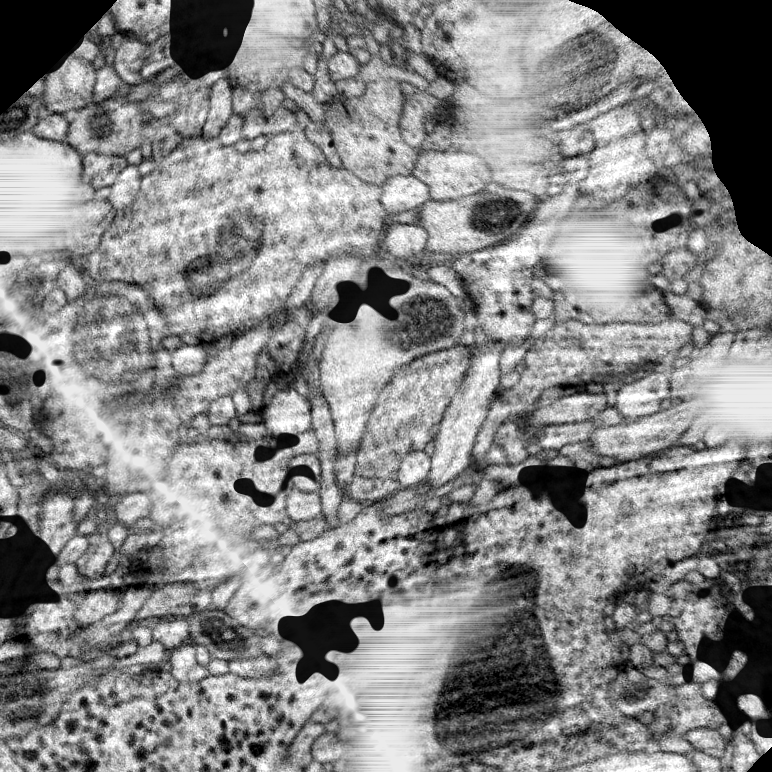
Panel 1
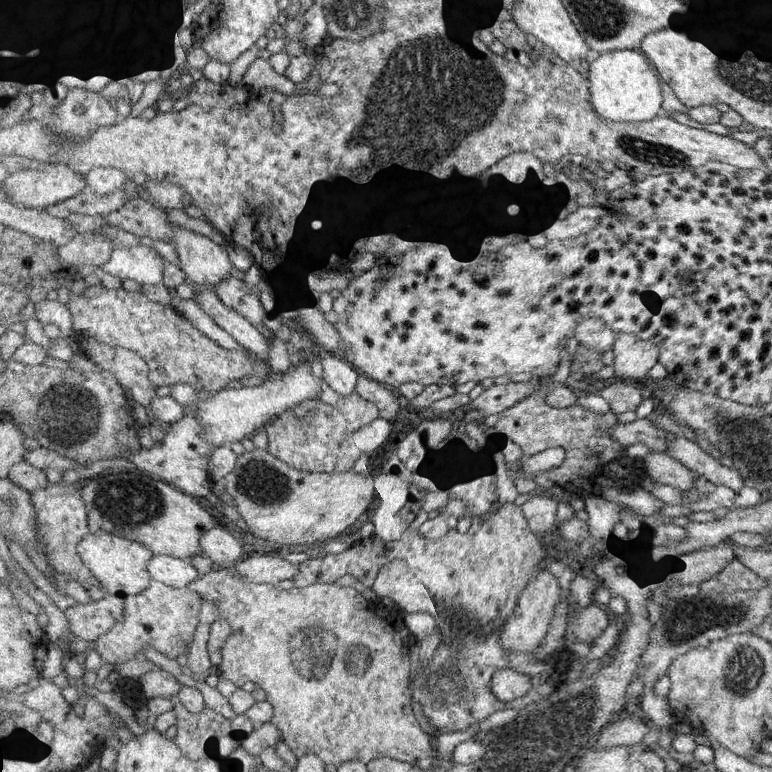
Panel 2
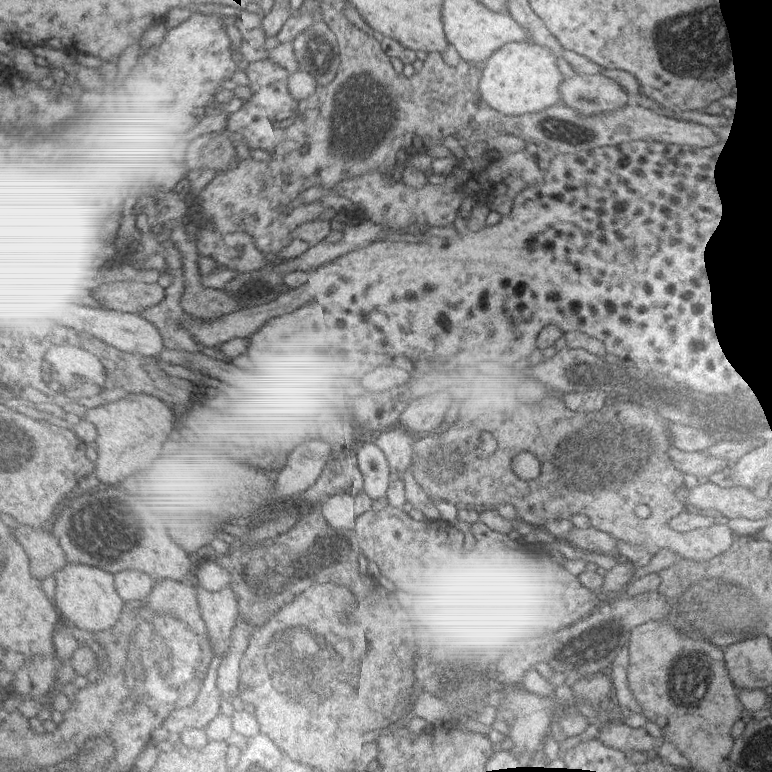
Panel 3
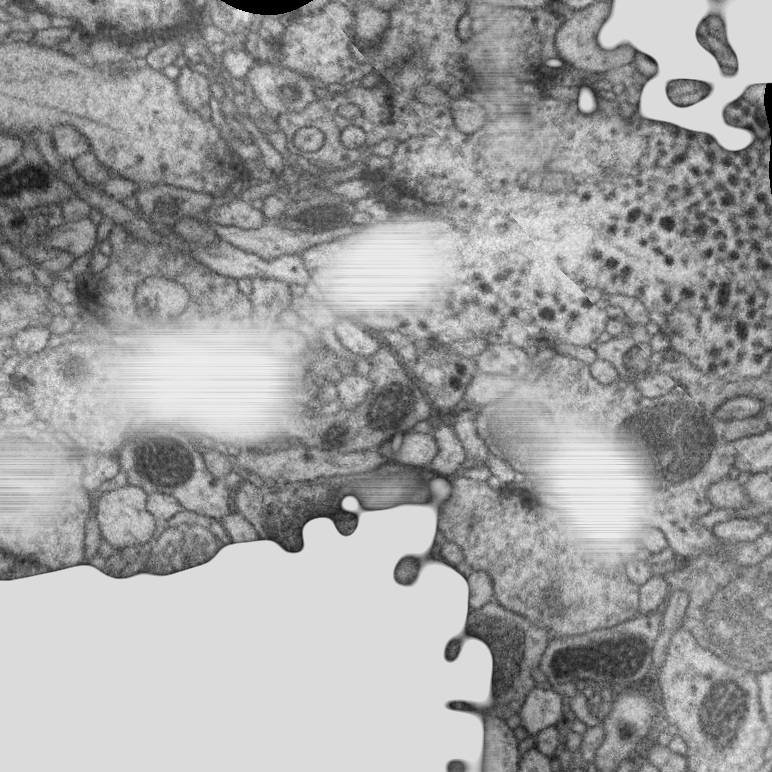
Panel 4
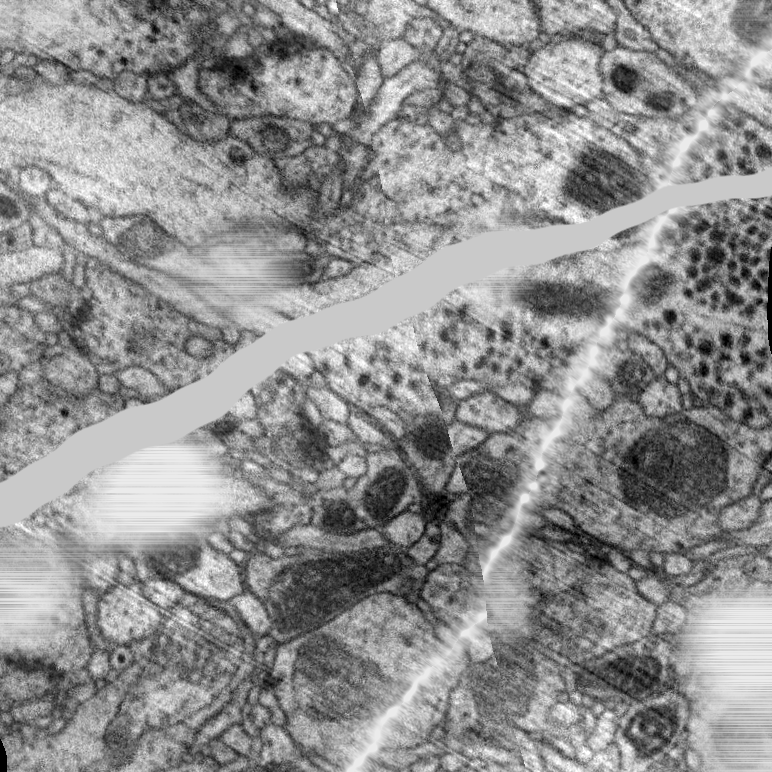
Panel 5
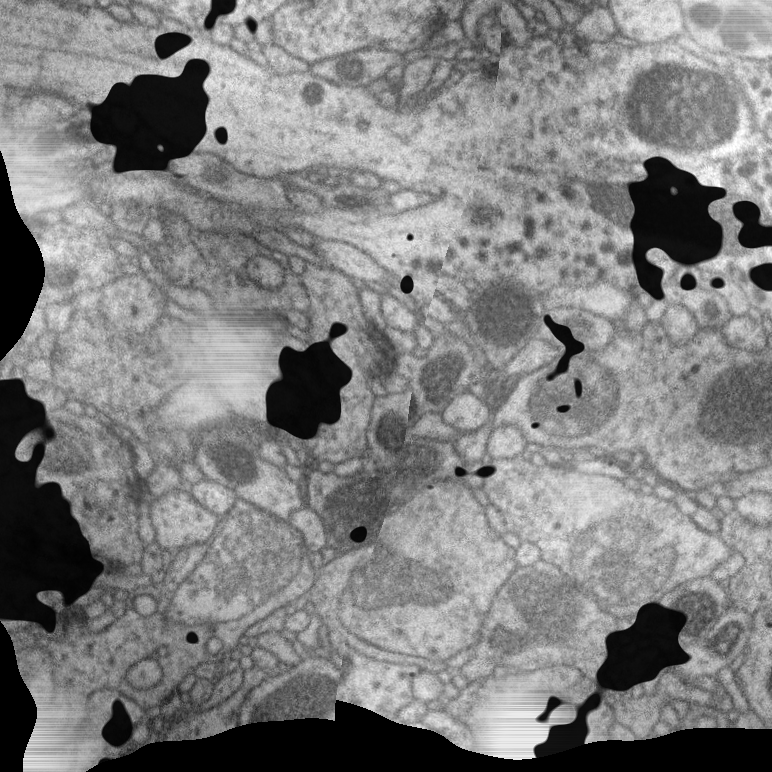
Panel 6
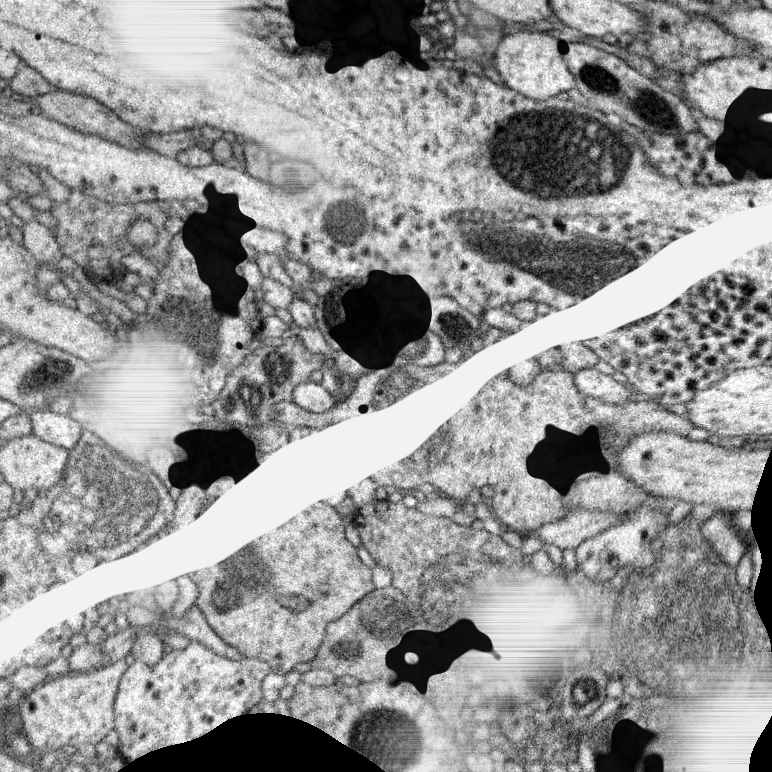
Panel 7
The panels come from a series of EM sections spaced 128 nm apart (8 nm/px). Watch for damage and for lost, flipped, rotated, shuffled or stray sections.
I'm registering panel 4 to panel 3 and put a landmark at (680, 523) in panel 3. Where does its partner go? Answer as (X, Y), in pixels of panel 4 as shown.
(717, 527)

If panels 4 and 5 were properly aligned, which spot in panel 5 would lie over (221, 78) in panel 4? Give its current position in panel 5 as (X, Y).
(200, 116)

